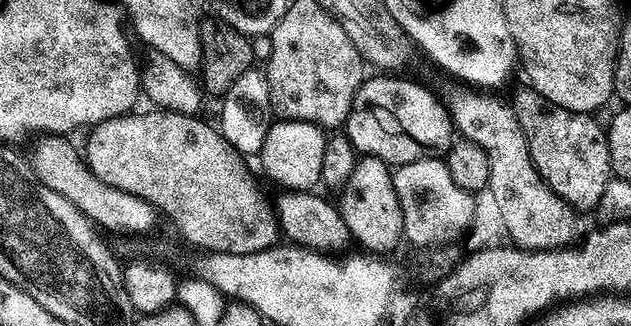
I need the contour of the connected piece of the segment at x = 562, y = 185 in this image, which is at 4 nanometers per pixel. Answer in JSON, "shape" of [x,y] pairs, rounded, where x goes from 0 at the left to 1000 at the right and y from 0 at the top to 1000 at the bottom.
{"shape":[[[827,264],[816,282],[813,328],[819,374],[826,374],[826,399],[835,426],[838,472],[845,485],[848,515],[857,534],[861,561],[868,564],[878,589],[897,613],[906,638],[948,641],[952,595],[959,595],[959,571],[971,546],[968,488],[965,485],[965,436],[957,383],[943,371],[941,353],[929,344],[903,344],[900,331],[891,331],[887,319],[872,319],[857,288],[851,288],[840,264]]]}

